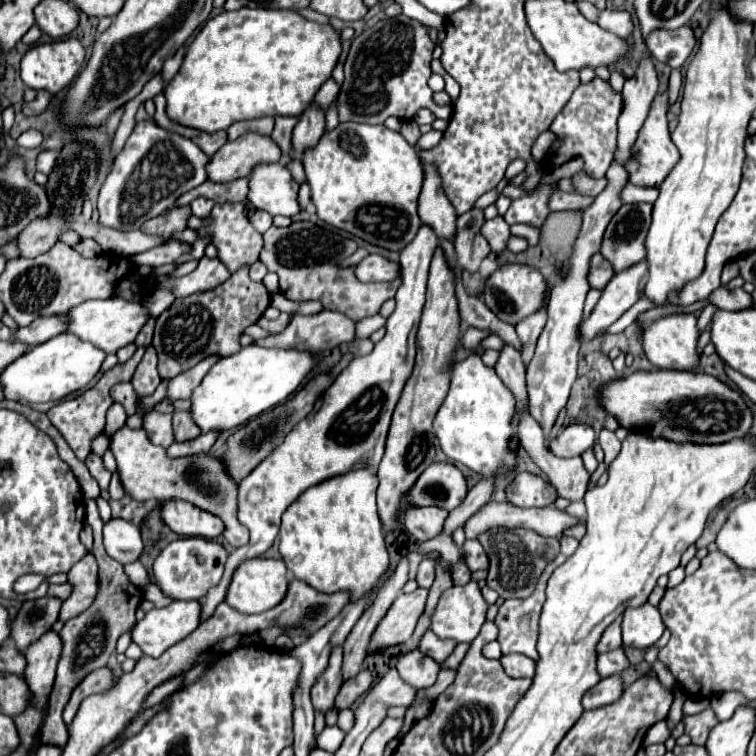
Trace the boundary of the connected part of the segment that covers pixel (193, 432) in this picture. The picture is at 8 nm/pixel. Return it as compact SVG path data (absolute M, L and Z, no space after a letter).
M189 412L173 414L173 430L175 430L175 440L177 442L187 442L187 440L197 438L201 434L201 430L193 424Z

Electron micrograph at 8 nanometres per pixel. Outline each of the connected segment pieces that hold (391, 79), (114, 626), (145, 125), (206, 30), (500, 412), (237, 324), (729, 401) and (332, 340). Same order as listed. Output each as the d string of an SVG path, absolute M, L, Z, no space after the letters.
M401 14L397 18L383 18L375 26L365 28L359 36L353 38L349 56L345 60L345 82L339 92L339 120L341 122L367 122L367 124L383 124L389 116L397 116L403 120L411 120L419 108L429 108L437 118L449 120L453 108L437 106L433 102L433 90L427 80L431 76L431 54L435 44L429 38L429 26Z
M88 499L85 502L85 520L87 524L93 528L93 554L97 558L99 564L99 594L93 602L93 606L89 610L85 610L83 614L71 618L65 622L63 630L59 632L61 640L63 640L63 652L61 652L61 660L57 666L57 678L51 690L51 700L49 700L49 716L45 720L43 732L41 732L41 742L43 744L53 744L63 748L67 744L67 724L61 718L61 712L73 692L73 688L83 680L85 674L89 674L95 668L101 668L107 664L111 652L115 650L117 638L135 626L135 610L141 602L141 590L137 586L133 586L129 582L129 578L123 572L123 564L115 562L103 548L103 538L101 538L101 528L103 528L103 520L99 516L98 507L94 499Z
M139 122L127 144L117 154L111 174L99 192L99 222L115 230L139 230L139 226L163 214L175 200L199 186L207 174L207 156L191 140L167 132L153 122Z
M251 10L223 12L211 18L189 44L179 72L167 82L163 94L167 98L167 116L173 122L203 132L227 130L233 122L261 116L299 116L315 98L321 84L331 76L341 54L339 32L321 26L291 10Z
M477 354L455 362L451 370L449 394L433 422L441 450L451 460L465 464L481 476L489 476L499 468L503 468L501 474L511 472L515 468L515 456L509 454L513 408L515 396L495 374L495 368L485 366Z
M241 268L227 282L215 290L197 292L187 298L175 298L175 302L157 318L153 346L159 354L161 378L175 378L177 374L195 366L207 354L235 354L241 332L259 320L269 306L269 292L263 284L255 284L249 278L249 270Z
M635 372L601 386L601 402L621 426L629 430L651 430L655 436L665 436L675 442L719 444L745 436L753 426L753 412L743 402L741 394L705 372Z
M323 310L315 316L295 316L289 326L267 338L255 340L267 348L295 348L319 354L355 338L355 322L341 312Z

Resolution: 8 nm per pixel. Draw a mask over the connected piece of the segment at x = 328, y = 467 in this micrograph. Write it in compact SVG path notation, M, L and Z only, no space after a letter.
M421 224L417 236L401 250L401 286L395 294L395 310L387 318L387 332L381 342L375 344L373 352L367 356L353 358L349 366L337 376L333 386L323 394L315 410L295 426L291 434L287 434L285 442L277 446L245 480L239 482L237 488L237 516L243 526L251 532L251 542L243 548L237 548L225 564L225 574L221 582L201 598L203 616L201 620L209 618L219 602L225 600L227 586L235 568L255 556L261 556L277 538L281 514L287 506L307 490L307 486L319 484L331 476L349 472L355 464L365 464L369 470L375 470L383 458L385 438L389 432L391 414L401 398L403 386L411 376L413 362L415 362L415 334L419 328L421 310L425 304L425 286L427 286L427 272L435 250L439 248L437 234L427 226Z

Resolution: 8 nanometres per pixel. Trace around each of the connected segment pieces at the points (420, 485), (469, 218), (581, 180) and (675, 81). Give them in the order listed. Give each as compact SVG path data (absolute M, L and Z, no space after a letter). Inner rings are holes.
M447 462L431 464L415 482L403 500L403 508L411 502L415 506L437 506L447 512L455 510L467 496L465 476Z
M477 208L457 218L457 230L453 236L453 244L457 252L457 264L463 270L477 272L483 258L487 258L487 254L491 252L487 240L479 234L483 222L485 222L483 210L477 210Z
M579 170L577 174L573 174L573 176L571 176L571 182L573 182L573 188L575 188L577 194L593 196L593 198L595 198L595 196L605 188L605 184L607 184L605 178L591 178L591 176L585 174L585 170Z
M680 68L673 69L669 77L669 85L668 85L669 105L672 105L673 103L676 102L682 85L683 79L681 75L681 69Z

